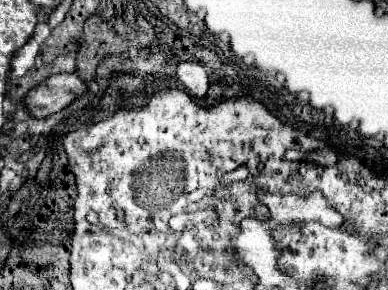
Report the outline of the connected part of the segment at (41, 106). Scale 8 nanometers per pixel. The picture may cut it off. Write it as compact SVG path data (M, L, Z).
M74 72L74 74L56 74L50 76L46 82L42 82L38 88L34 88L28 96L26 96L26 106L30 110L30 114L34 118L46 118L50 114L56 114L60 110L64 110L66 106L70 106L78 96L84 96L88 92L88 84Z

